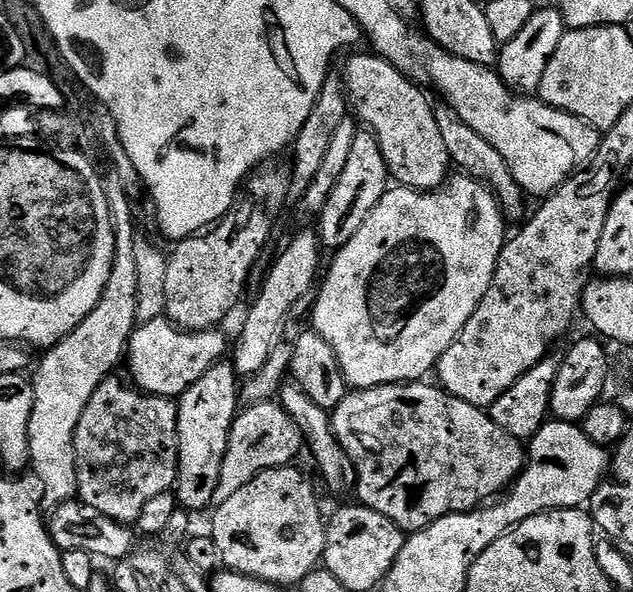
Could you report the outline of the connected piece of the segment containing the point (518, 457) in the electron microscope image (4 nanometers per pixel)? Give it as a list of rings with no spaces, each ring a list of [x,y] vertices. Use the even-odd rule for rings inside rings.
[[[409,382],[406,384],[383,384],[373,388],[358,388],[349,391],[348,395],[342,398],[342,402],[334,409],[331,409],[332,434],[336,443],[347,456],[351,471],[356,471],[356,496],[355,499],[361,505],[378,514],[386,514],[390,522],[403,528],[405,533],[411,534],[420,532],[426,526],[430,526],[438,518],[449,516],[455,512],[473,512],[474,509],[487,505],[493,498],[499,497],[505,490],[511,488],[512,483],[520,477],[520,471],[526,463],[526,448],[518,438],[514,438],[502,426],[498,426],[492,420],[491,415],[485,409],[474,406],[470,402],[462,402],[462,398],[449,396],[443,388],[435,383]]]

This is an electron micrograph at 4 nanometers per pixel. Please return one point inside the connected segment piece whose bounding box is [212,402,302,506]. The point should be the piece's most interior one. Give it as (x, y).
(264, 437)

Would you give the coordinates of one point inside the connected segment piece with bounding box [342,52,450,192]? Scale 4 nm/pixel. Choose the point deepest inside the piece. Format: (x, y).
(392, 106)

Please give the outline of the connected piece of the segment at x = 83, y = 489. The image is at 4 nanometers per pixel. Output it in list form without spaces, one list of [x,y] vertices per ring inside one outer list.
[[[113,374],[104,380],[82,410],[72,448],[76,451],[80,503],[114,522],[132,526],[150,498],[176,487],[178,410],[175,399],[141,392],[118,377]]]

